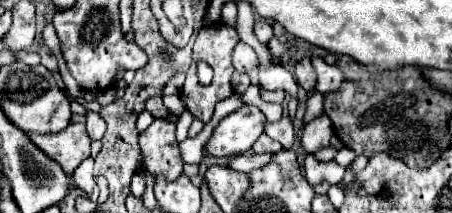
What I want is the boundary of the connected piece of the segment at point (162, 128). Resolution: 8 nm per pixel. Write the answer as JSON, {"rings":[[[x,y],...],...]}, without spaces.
{"rings":[[[156,118],[144,132],[140,132],[140,150],[144,168],[154,176],[176,180],[182,174],[184,160],[178,152],[176,126],[162,118]]]}

